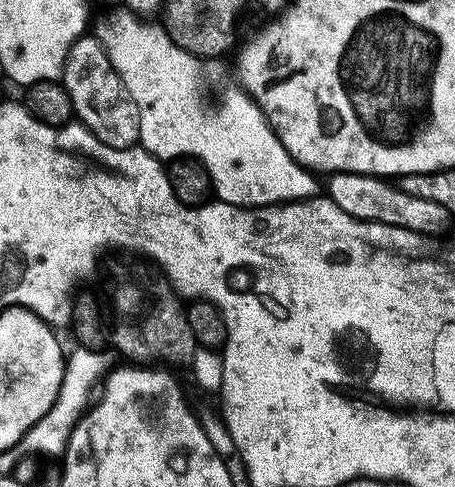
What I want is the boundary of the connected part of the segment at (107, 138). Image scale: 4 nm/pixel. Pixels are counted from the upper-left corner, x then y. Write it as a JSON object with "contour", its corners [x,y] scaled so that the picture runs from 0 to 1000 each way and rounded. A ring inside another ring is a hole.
{"contour":[[[182,76],[165,84],[145,119],[132,168],[158,207],[169,251],[191,261],[229,298],[277,306],[303,294],[308,232],[299,207],[281,199],[273,166],[264,166],[246,125],[213,80]]]}

